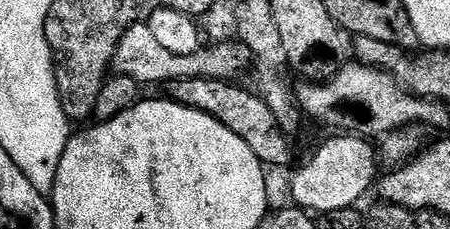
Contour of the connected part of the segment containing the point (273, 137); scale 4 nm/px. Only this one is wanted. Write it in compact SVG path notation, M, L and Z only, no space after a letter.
M190 77L166 82L165 90L167 89L166 96L179 105L193 107L205 115L213 115L217 123L225 123L225 127L229 127L229 131L233 131L237 139L245 139L245 143L249 143L253 155L257 155L257 159L262 161L264 166L289 164L292 138L284 133L277 119L273 119L273 111L269 111L269 107L261 100L258 92L250 88L242 89L235 84L239 83L218 81L208 77Z

